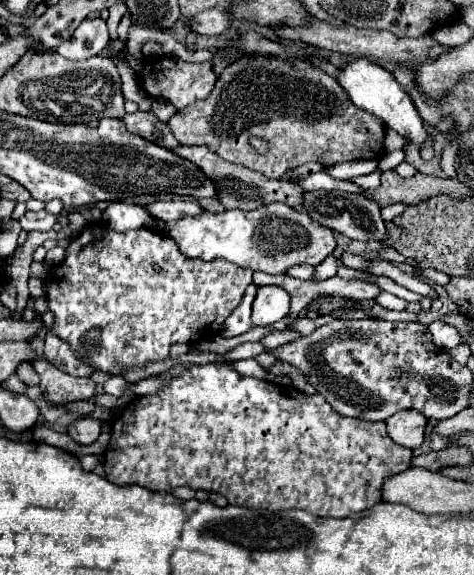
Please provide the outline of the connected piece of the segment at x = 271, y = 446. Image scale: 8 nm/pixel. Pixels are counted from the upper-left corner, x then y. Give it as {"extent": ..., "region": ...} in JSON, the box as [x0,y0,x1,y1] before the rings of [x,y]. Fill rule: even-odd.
{"extent":[104,364,412,518],"region":[[[206,364],[206,366],[192,366],[182,376],[174,378],[162,392],[152,396],[140,396],[128,402],[128,406],[122,410],[122,416],[112,426],[112,442],[104,454],[106,462],[106,478],[110,482],[122,486],[122,484],[138,484],[154,492],[172,492],[178,486],[190,486],[194,490],[214,490],[228,498],[230,504],[244,506],[244,508],[256,508],[256,510],[306,510],[310,514],[322,516],[322,518],[346,518],[356,512],[362,512],[376,502],[380,502],[380,486],[386,476],[398,474],[406,470],[412,462],[412,450],[406,446],[398,446],[394,440],[390,440],[386,422],[368,422],[360,418],[348,418],[342,416],[326,404],[326,400],[320,394],[304,394],[292,386],[282,386],[276,382],[260,380],[260,378],[248,378],[238,376],[228,364]]]}

